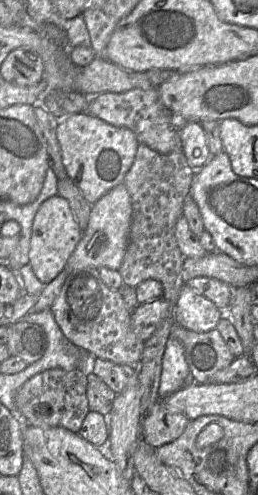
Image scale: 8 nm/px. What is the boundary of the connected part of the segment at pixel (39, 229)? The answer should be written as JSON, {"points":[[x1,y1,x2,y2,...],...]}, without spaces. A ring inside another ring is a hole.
{"points":[[57,194,40,205,32,224,29,264,41,283,50,283,64,269,81,235,82,232,66,199]]}

